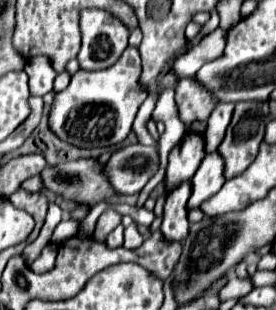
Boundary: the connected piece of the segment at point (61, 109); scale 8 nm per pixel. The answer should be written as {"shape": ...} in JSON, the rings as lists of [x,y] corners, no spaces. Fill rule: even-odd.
{"shape":[[[128,45],[122,57],[108,69],[86,71],[78,69],[70,85],[60,91],[52,103],[50,129],[74,147],[110,147],[120,145],[132,131],[132,121],[138,107],[148,97],[148,87],[140,81],[140,55],[138,47]]]}

